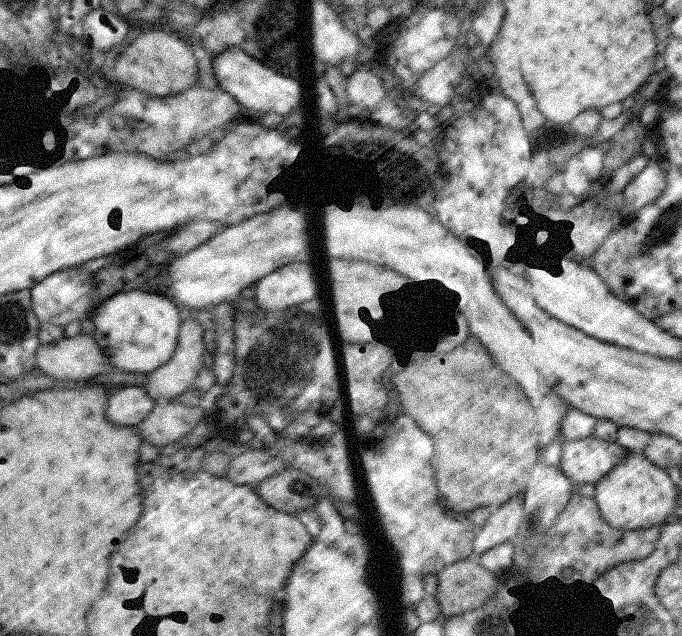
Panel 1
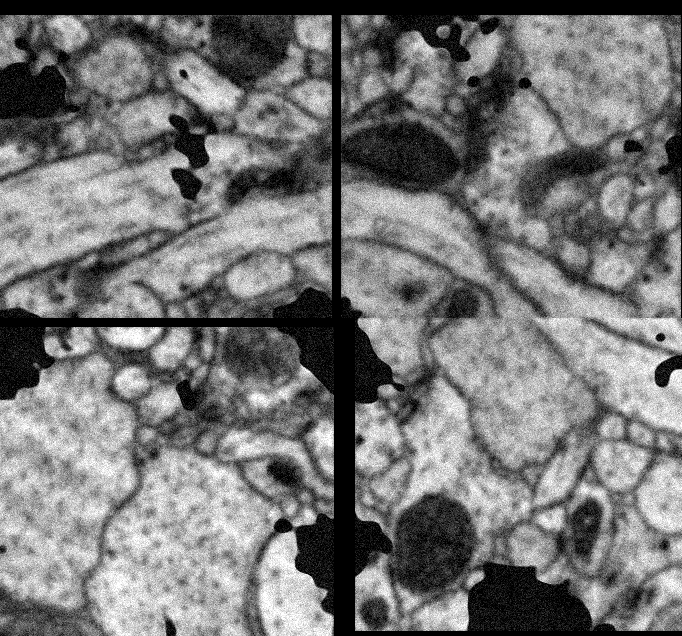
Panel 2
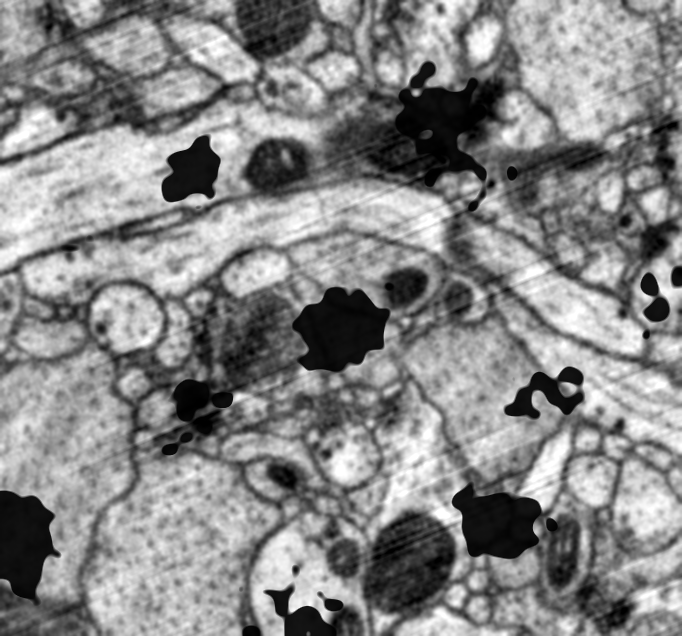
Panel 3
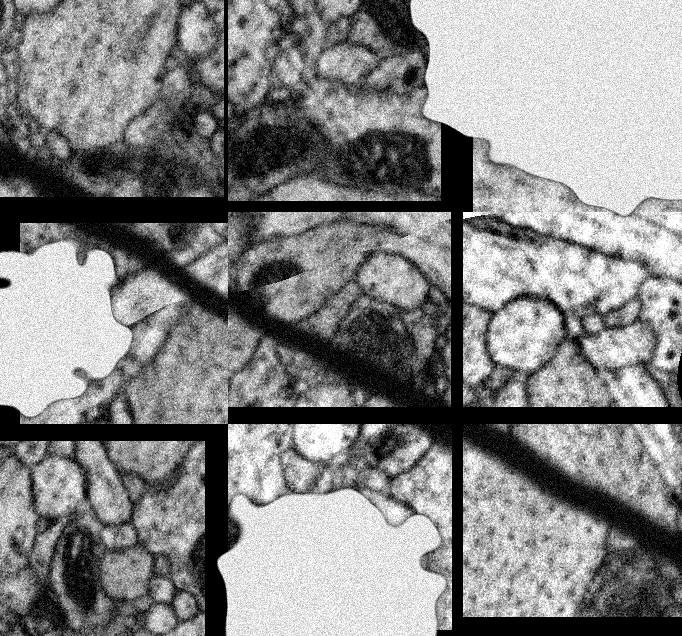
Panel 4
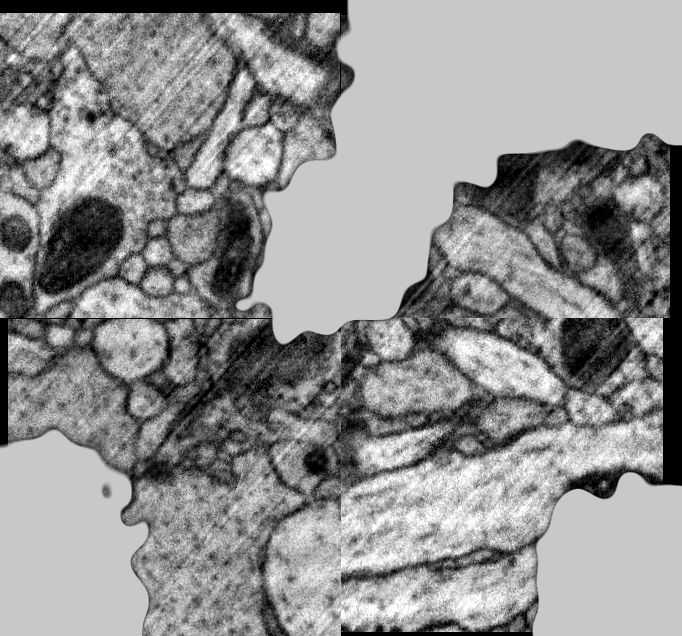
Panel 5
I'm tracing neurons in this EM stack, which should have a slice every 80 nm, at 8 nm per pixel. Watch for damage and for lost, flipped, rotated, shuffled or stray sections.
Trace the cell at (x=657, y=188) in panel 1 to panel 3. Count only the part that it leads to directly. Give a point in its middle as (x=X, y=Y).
(x=653, y=203)

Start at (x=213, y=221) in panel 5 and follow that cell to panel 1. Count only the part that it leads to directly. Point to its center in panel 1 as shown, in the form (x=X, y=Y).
(x=465, y=586)

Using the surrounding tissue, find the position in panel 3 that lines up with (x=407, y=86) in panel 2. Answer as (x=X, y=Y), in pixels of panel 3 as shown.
(x=397, y=81)

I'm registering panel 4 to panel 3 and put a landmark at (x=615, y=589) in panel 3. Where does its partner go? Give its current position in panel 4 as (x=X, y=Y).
(x=29, y=602)

